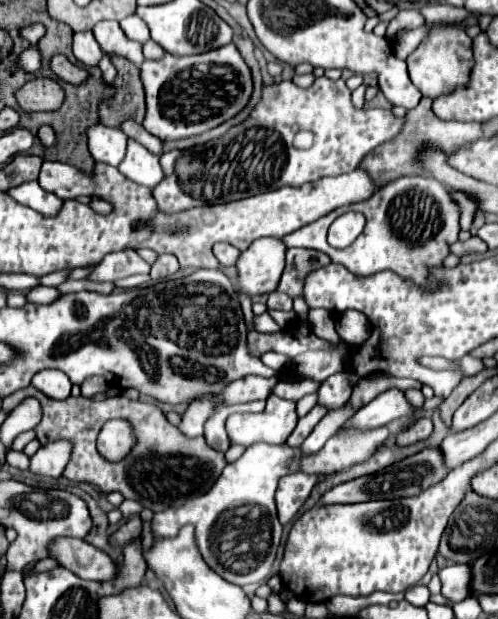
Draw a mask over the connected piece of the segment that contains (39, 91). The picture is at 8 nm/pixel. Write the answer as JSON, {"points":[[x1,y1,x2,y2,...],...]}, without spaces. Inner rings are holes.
{"points":[[35,77,17,91,17,103,23,111,55,111,61,107,61,87,51,77]]}

